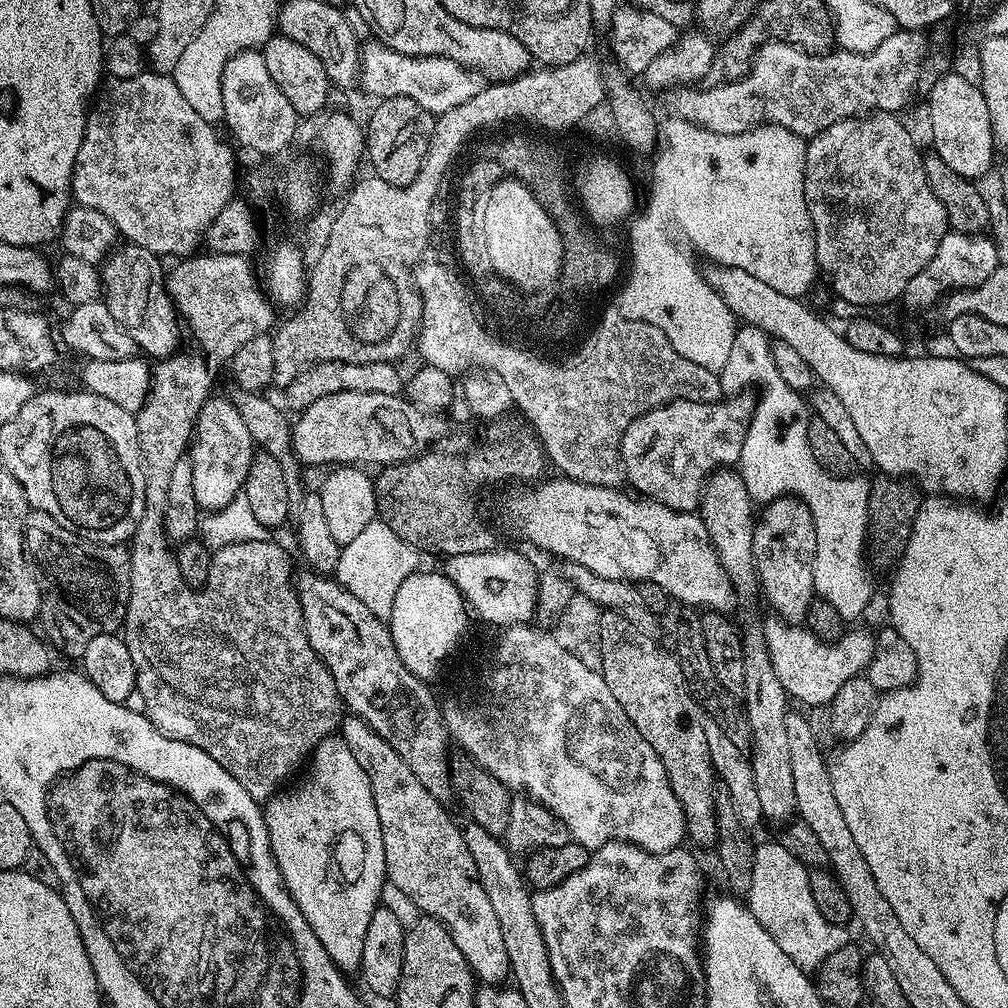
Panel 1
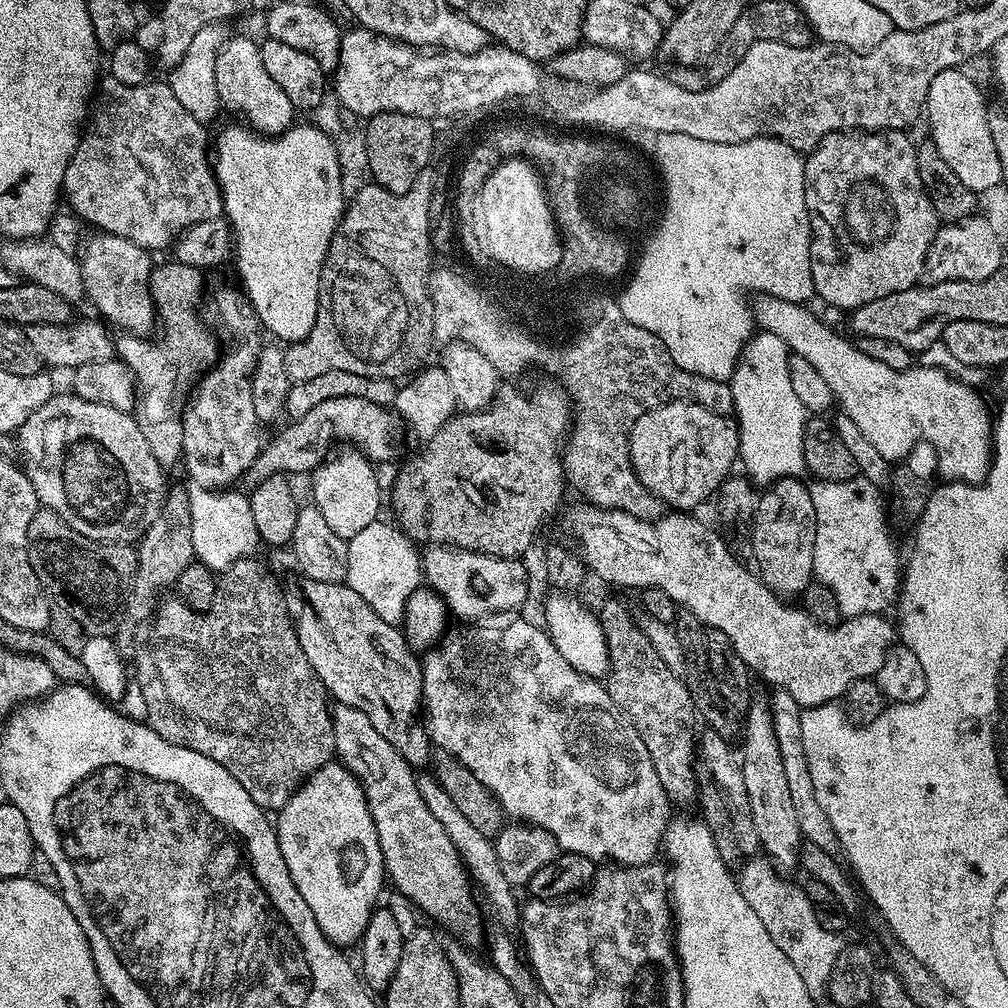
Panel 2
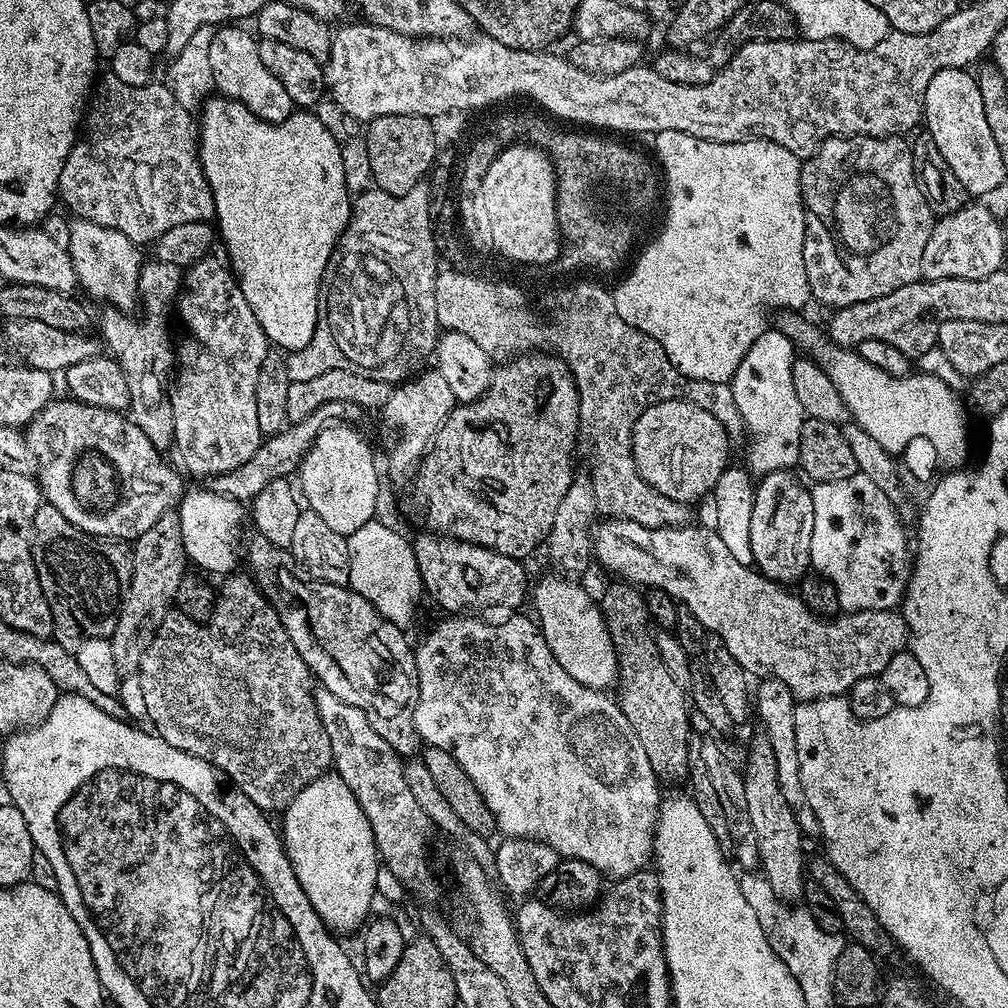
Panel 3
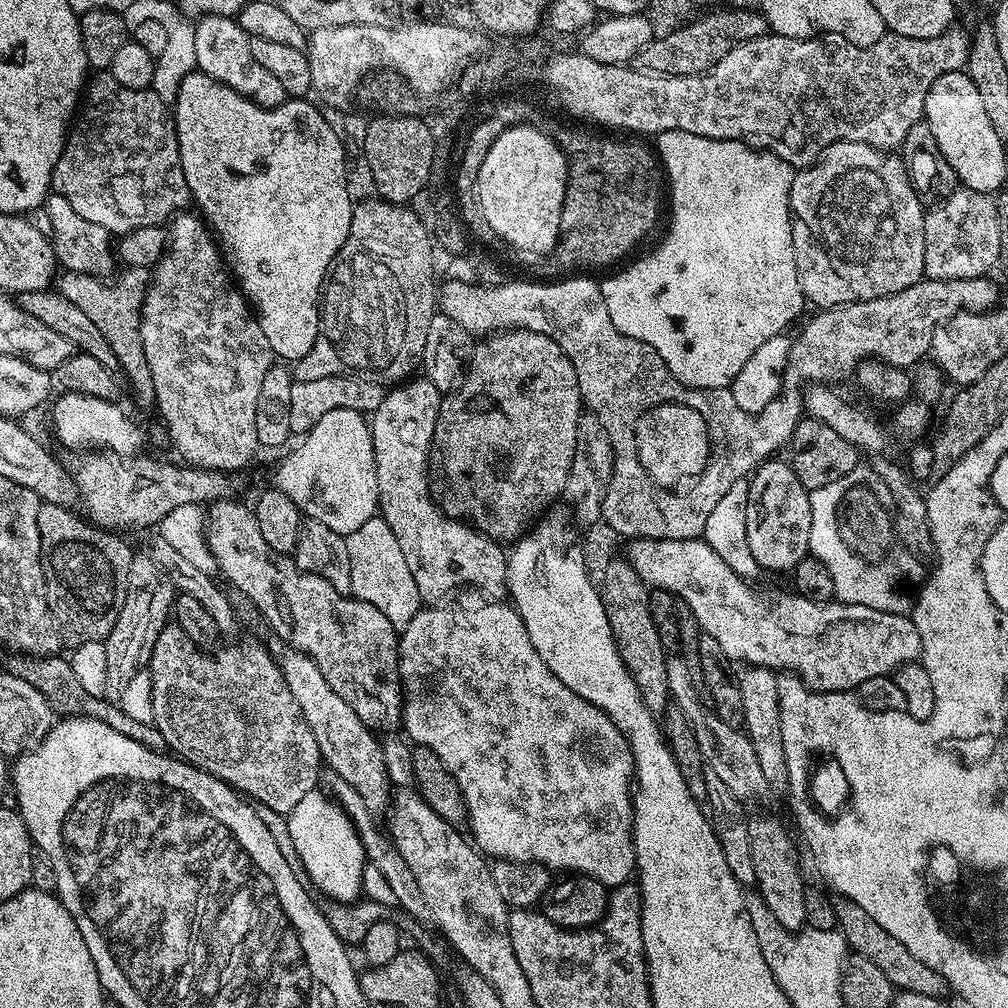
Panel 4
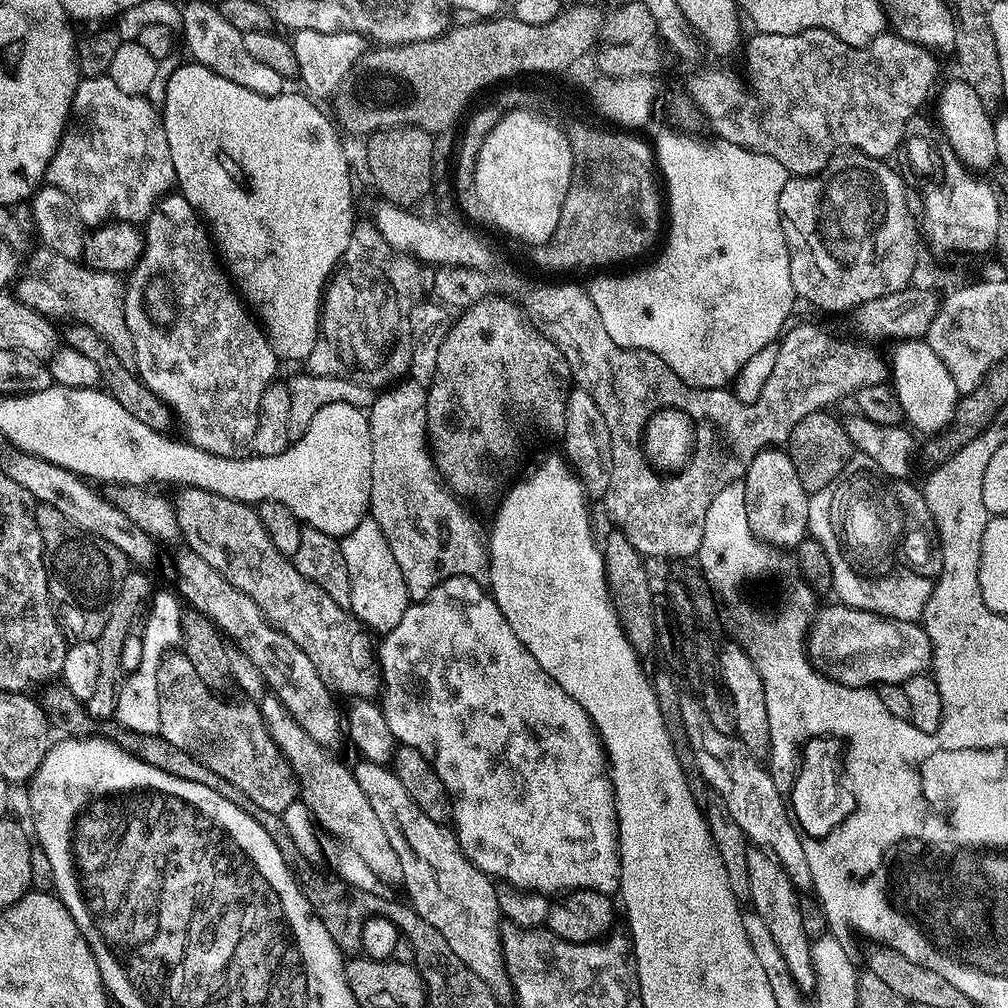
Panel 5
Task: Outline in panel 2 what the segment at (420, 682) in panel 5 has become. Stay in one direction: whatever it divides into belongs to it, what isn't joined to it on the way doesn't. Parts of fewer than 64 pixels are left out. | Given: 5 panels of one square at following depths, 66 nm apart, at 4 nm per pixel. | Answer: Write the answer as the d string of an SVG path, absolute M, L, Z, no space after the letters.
M512 620L505 628L484 628L479 632L476 626L453 627L434 647L425 651L422 656L424 673L424 702L426 709L426 727L431 743L436 748L446 750L450 755L457 756L498 798L505 813L520 822L531 822L554 834L557 844L566 852L582 854L597 862L615 862L620 866L633 864L650 864L657 859L656 851L661 851L666 840L670 823L670 805L666 790L662 790L662 782L658 782L658 773L654 771L654 762L650 758L650 750L646 750L646 742L636 735L634 726L628 717L620 711L620 707L610 698L607 687L599 679L583 676L554 646L552 637L543 627L531 624L528 620Z

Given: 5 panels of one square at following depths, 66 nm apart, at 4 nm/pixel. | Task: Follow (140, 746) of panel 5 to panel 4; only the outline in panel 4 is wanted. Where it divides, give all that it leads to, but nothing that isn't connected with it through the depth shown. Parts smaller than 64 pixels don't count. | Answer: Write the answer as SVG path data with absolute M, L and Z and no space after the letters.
M61 655L48 656L45 658L33 658L30 656L14 656L9 664L6 664L6 670L15 677L22 678L23 681L30 682L35 689L48 699L53 711L60 716L86 716L110 726L120 734L146 746L148 749L154 749L155 752L167 751L167 744L162 734L154 724L137 722L131 718L130 714L122 711L120 706L109 699L90 695L78 683L75 677L72 663Z

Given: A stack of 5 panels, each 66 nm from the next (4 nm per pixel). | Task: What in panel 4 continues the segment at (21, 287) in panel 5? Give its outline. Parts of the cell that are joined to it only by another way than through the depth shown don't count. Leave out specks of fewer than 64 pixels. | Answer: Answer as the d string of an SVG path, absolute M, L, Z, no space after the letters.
M129 267L124 273L126 274L121 280L113 279L109 282L88 272L78 274L64 270L58 276L58 290L70 302L74 302L78 310L87 314L90 322L94 322L94 326L98 326L98 331L105 336L106 342L110 342L110 350L114 350L114 358L118 358L122 376L132 383L132 388L136 391L137 402L151 405L156 398L154 382L150 378L150 366L146 366L146 354L140 341L140 305L150 272L147 268Z

